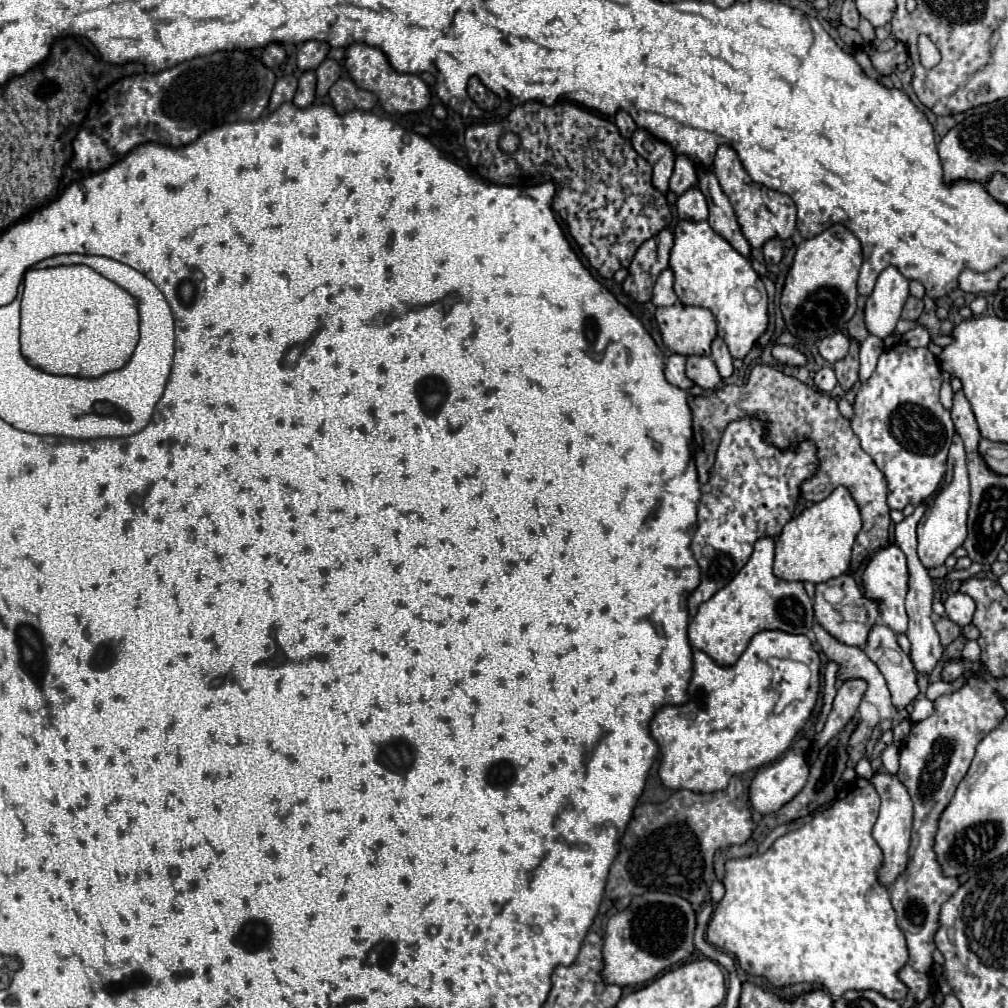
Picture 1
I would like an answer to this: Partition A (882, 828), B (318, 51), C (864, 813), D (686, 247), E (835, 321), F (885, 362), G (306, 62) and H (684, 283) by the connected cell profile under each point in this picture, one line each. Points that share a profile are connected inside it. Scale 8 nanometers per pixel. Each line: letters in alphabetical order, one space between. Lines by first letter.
A
B G
C
D H
E
F

